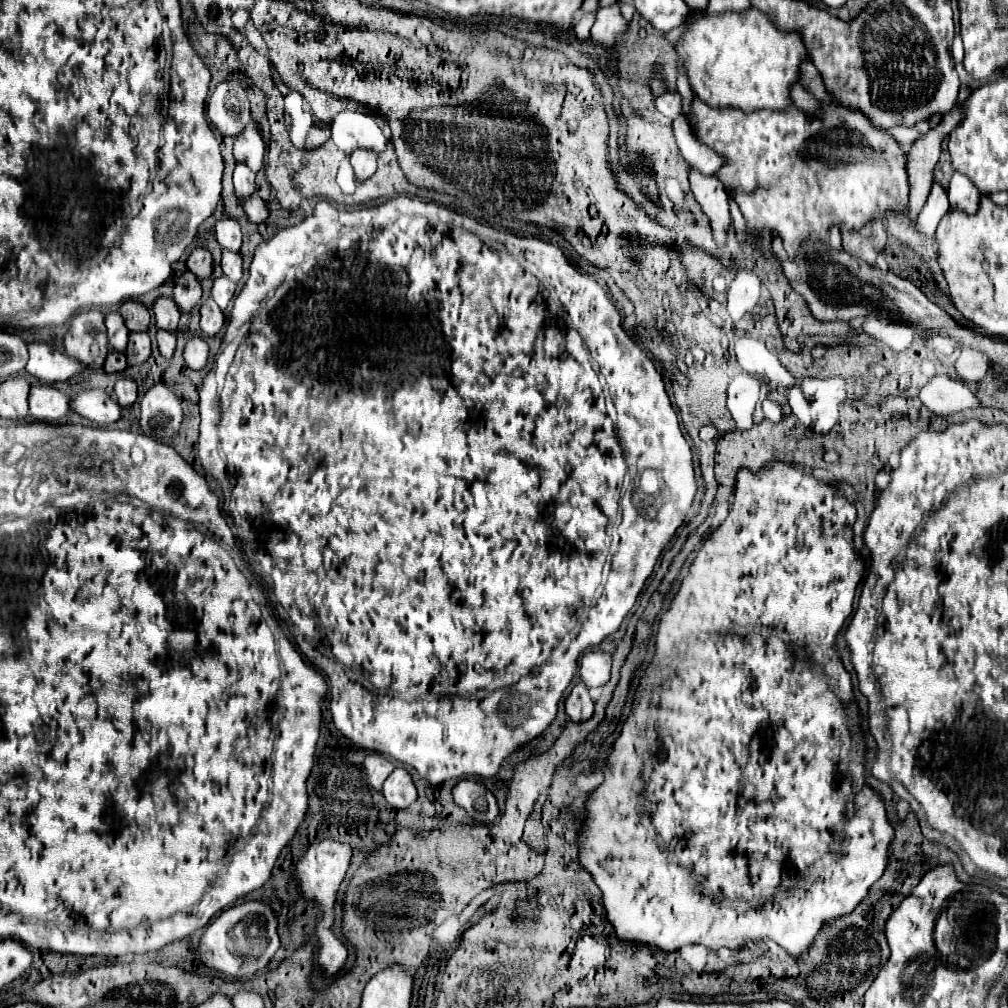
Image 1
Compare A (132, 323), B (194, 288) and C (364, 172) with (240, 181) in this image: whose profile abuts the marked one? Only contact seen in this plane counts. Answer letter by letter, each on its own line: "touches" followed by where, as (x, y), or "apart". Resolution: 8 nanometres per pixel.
A: apart
B: apart
C: apart

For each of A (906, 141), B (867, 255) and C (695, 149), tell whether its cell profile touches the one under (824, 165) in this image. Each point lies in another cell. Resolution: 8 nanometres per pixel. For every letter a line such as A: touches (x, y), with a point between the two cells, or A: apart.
A: touches (896, 140)
B: touches (862, 227)
C: touches (710, 148)

